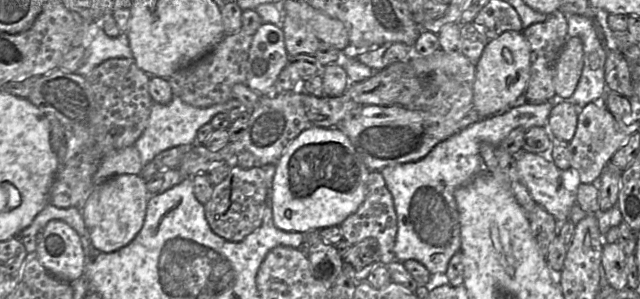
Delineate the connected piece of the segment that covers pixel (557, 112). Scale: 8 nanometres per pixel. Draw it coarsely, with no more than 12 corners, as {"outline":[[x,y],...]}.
{"outline":[[557,99],[547,121],[552,137],[570,142],[579,108]]}

